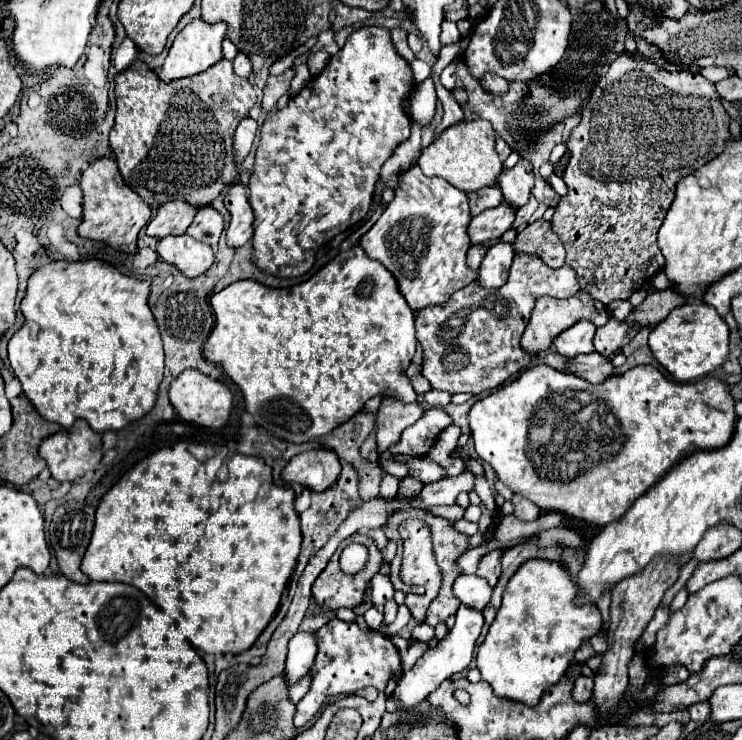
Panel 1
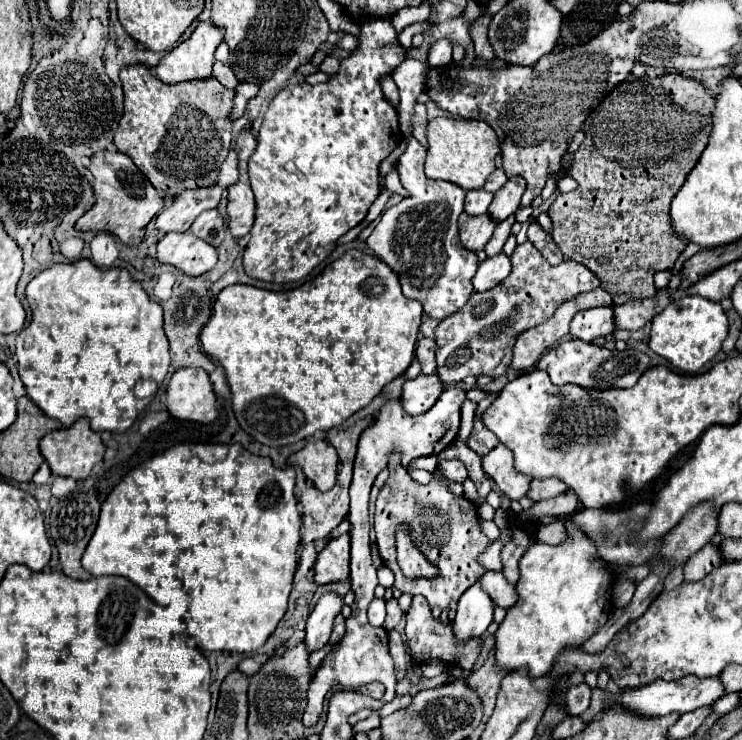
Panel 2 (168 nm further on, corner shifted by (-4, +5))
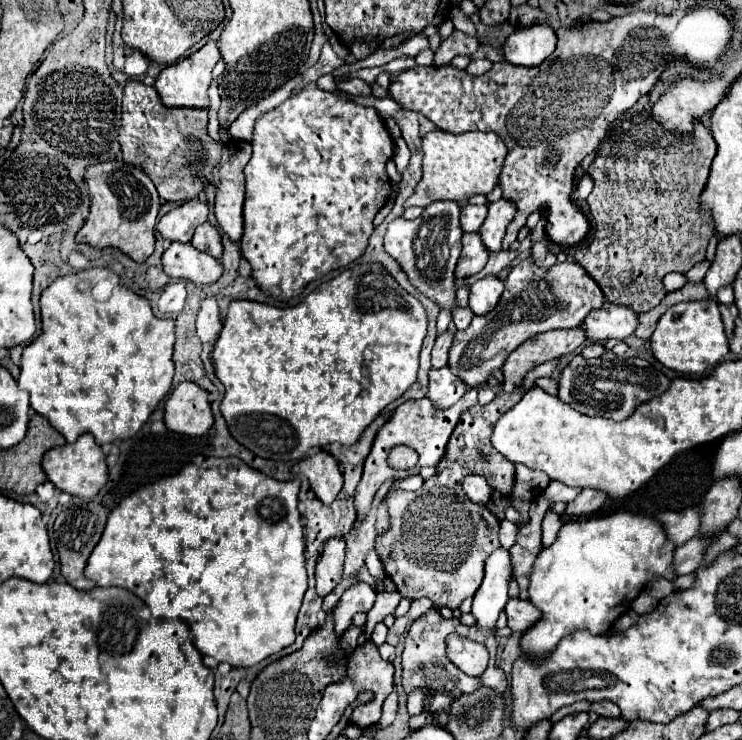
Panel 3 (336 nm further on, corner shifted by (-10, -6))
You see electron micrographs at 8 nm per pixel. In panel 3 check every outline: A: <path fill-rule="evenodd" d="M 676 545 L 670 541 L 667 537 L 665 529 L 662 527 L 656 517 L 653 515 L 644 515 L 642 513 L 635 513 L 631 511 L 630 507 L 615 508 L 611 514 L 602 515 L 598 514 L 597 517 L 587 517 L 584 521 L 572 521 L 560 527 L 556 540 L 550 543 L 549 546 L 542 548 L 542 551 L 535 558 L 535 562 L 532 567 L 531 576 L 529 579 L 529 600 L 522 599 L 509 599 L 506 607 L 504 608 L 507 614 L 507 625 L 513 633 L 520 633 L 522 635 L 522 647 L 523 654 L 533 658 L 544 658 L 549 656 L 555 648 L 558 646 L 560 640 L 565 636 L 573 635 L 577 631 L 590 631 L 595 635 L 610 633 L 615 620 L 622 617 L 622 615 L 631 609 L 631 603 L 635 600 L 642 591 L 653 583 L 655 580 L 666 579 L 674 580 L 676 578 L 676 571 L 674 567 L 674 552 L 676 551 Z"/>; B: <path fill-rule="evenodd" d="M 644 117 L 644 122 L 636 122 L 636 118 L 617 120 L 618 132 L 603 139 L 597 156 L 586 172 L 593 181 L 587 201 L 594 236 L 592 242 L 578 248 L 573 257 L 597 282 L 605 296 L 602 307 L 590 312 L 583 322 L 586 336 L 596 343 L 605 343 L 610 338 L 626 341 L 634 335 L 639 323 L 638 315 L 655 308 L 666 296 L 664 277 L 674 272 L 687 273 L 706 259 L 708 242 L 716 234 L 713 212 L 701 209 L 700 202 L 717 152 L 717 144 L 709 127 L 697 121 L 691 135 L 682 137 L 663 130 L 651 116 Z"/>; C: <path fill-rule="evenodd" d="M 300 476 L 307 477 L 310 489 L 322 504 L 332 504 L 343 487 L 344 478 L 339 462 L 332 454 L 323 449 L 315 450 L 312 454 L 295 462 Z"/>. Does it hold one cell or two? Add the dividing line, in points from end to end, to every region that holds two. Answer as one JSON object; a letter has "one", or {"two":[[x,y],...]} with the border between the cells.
{"A":{"two":[[528,600],[541,611],[541,618],[522,633]]},"B":{"two":[[605,299],[629,305],[638,314]]},"C":"one"}

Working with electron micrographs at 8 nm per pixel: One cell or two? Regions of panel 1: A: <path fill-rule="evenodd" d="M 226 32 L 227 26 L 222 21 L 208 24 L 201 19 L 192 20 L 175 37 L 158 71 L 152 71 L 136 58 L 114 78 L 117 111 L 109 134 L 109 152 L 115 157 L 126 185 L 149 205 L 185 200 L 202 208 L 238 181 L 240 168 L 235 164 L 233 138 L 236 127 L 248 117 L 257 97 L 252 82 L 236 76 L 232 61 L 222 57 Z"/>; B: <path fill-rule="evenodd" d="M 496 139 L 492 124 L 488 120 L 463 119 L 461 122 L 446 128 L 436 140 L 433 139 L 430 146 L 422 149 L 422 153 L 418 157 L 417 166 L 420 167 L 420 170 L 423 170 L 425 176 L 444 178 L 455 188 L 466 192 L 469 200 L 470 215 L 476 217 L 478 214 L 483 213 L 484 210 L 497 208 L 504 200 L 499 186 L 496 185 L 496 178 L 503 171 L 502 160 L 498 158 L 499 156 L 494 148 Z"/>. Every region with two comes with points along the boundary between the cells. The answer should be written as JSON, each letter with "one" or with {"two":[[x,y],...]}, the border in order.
{"A":{"two":[[222,59],[220,58],[200,73],[179,77],[172,81],[164,81],[156,71]]},"B":{"two":[[495,185],[488,185],[467,193]]}}

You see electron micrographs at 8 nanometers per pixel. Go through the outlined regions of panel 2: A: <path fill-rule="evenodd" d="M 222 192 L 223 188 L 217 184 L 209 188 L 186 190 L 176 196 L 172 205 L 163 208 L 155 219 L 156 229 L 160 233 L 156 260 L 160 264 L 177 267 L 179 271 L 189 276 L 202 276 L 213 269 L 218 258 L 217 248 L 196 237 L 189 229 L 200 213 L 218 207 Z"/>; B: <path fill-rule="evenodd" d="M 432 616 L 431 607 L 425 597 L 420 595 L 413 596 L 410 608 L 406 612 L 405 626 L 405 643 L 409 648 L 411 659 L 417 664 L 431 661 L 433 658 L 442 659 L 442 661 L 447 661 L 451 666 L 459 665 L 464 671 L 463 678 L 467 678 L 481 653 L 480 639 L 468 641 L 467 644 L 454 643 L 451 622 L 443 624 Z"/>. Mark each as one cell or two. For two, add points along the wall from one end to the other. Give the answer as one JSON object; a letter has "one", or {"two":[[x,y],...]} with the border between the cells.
{"A":{"two":[[188,231],[169,231],[160,235]]},"B":"one"}

